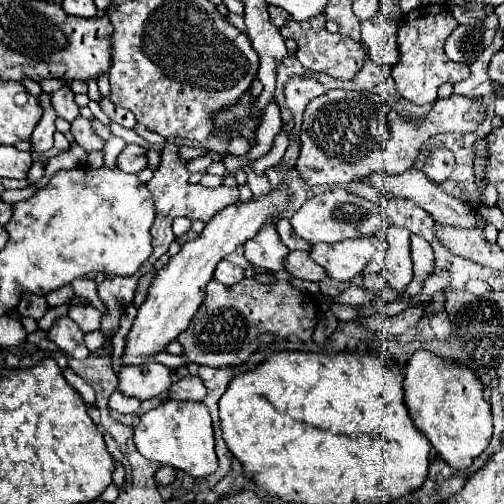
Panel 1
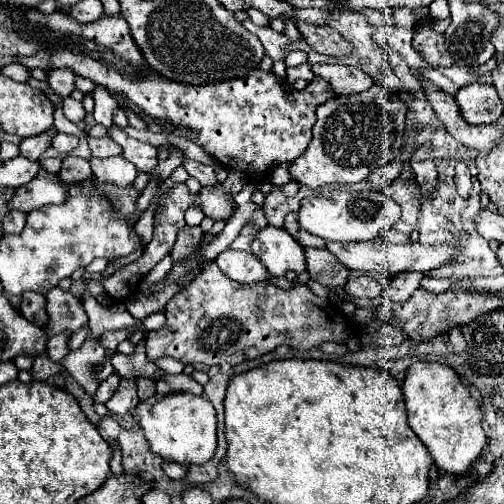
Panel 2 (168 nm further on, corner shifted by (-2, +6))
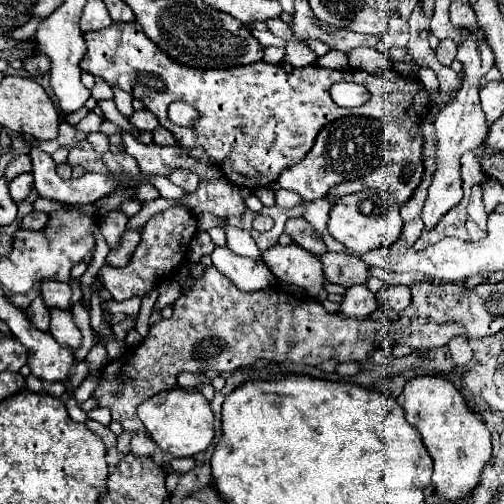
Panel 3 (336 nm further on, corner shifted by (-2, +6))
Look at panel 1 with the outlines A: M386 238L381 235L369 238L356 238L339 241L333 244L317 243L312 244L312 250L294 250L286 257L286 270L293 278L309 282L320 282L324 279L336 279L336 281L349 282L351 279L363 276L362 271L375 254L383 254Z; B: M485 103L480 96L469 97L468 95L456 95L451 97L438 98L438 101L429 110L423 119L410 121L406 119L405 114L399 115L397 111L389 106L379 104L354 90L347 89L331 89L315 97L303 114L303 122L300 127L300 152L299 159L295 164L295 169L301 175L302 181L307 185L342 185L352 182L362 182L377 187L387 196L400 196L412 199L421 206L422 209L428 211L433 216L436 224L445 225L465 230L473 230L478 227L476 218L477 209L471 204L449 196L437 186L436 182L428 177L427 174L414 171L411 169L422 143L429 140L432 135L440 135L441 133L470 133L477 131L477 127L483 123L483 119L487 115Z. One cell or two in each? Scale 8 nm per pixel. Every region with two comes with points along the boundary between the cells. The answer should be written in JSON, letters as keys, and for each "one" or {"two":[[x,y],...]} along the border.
{"A":{"two":[[310,251],[309,254],[324,268],[328,277]]},"B":{"two":[[411,169],[394,175],[379,171],[361,179]]}}

